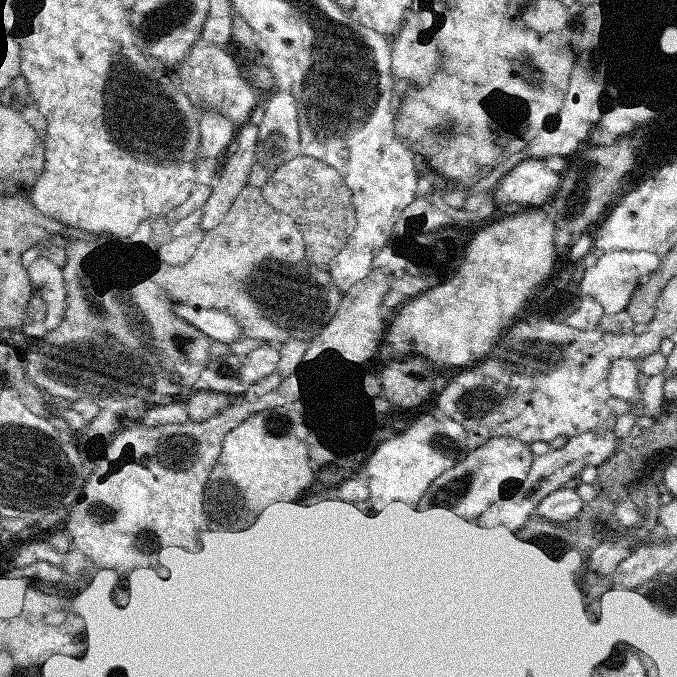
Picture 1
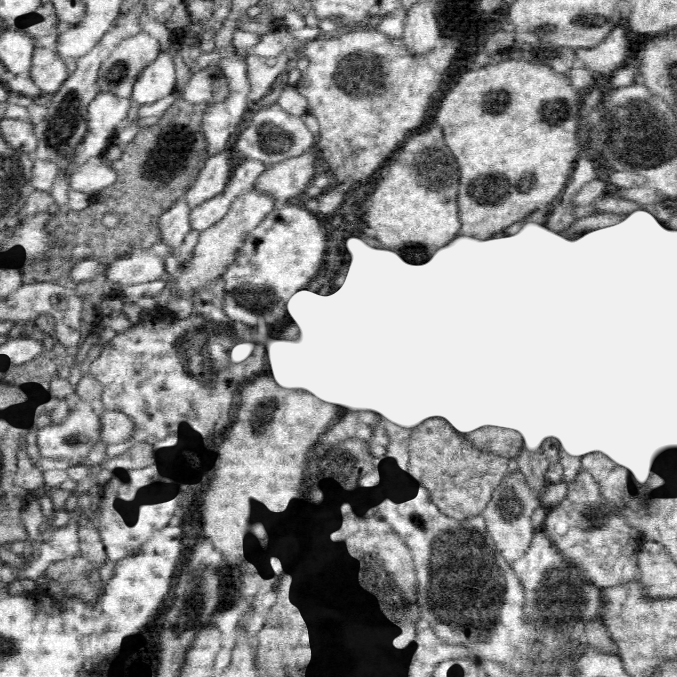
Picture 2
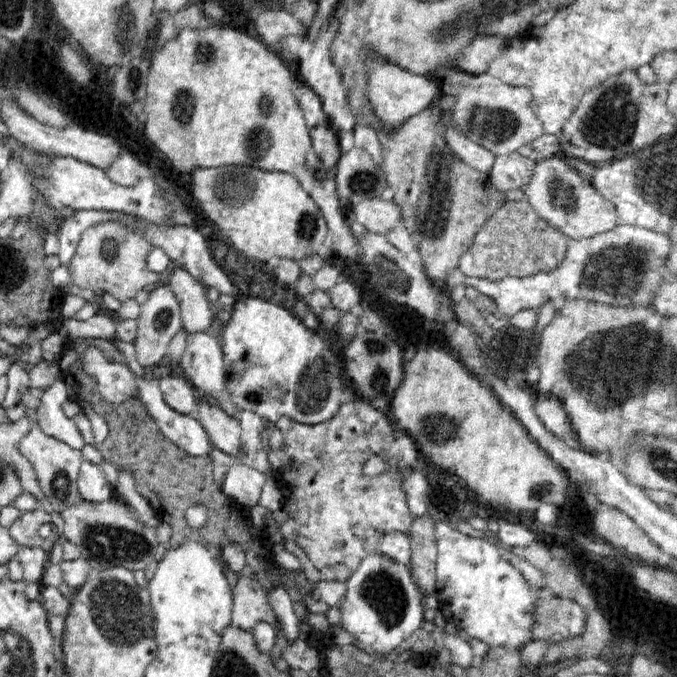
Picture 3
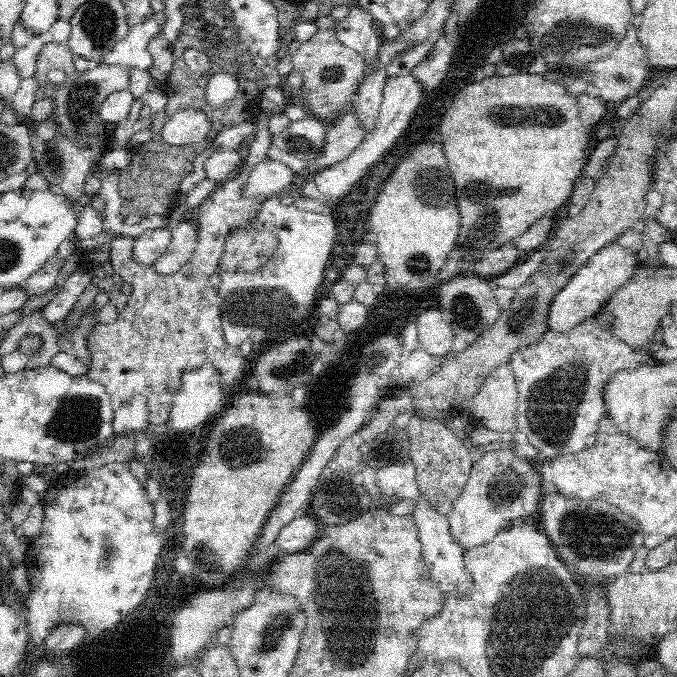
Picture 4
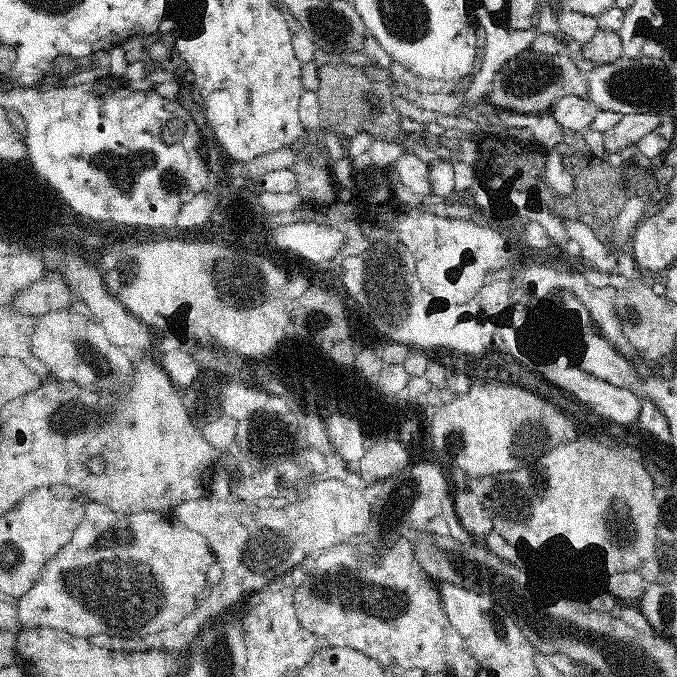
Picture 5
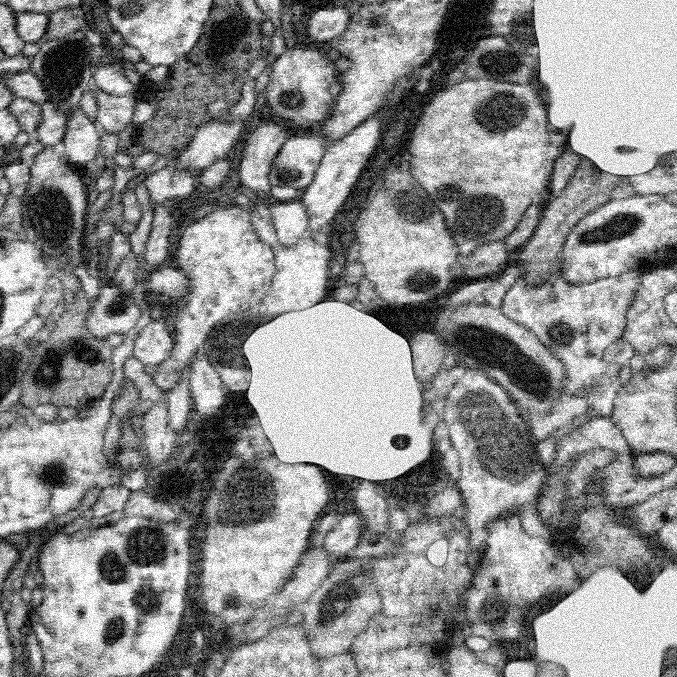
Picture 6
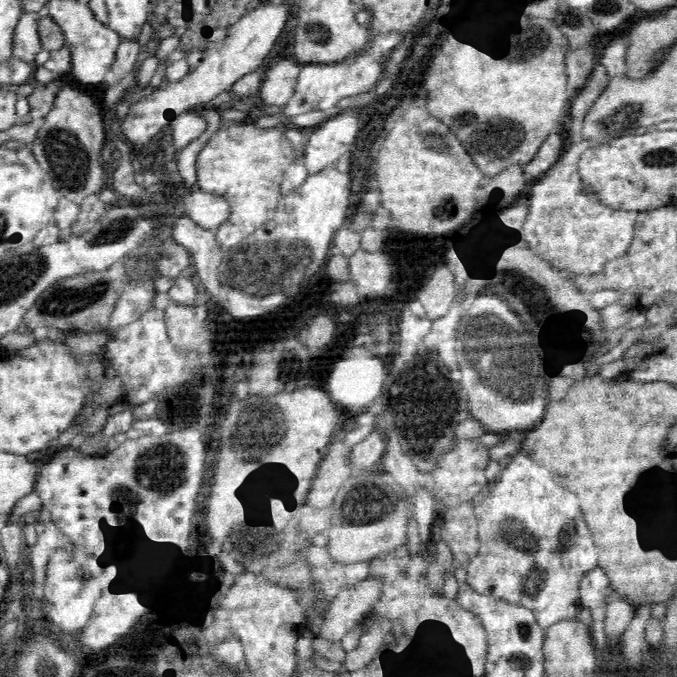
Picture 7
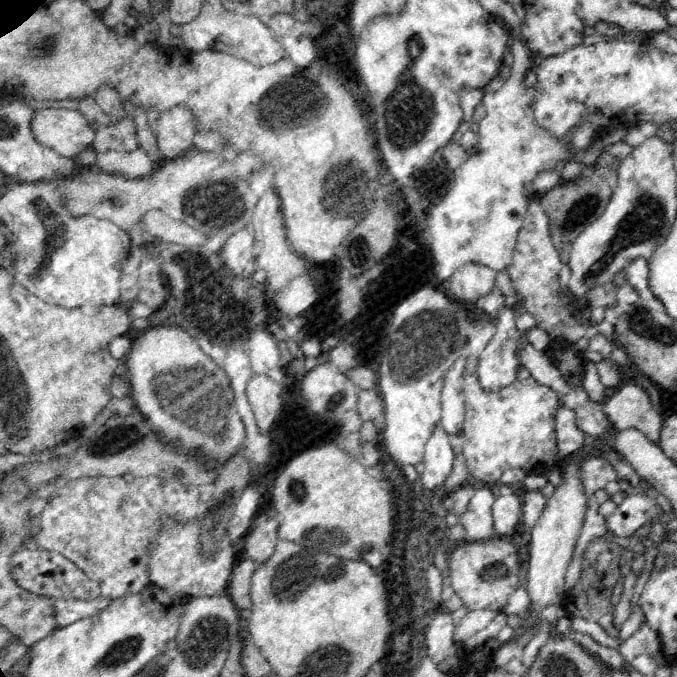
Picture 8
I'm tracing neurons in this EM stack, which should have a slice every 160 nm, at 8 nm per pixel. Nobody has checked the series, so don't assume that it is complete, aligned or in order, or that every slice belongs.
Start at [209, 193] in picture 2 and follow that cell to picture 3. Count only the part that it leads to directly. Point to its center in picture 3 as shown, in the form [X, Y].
[178, 391]

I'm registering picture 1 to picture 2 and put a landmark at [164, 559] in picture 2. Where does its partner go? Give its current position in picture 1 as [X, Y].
[611, 225]

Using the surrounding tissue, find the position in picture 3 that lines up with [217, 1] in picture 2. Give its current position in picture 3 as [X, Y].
[12, 352]

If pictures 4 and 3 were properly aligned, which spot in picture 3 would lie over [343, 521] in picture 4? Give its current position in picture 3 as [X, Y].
[542, 346]

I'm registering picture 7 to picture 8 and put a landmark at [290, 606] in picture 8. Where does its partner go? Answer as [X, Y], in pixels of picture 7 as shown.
[520, 108]

